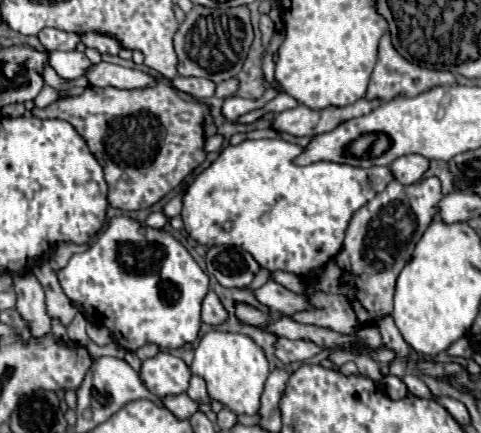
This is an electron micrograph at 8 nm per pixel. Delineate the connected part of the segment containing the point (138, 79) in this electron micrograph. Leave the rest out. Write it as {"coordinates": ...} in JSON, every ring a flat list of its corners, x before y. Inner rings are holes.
{"coordinates":[[100,61,96,65,92,65,86,73,90,85,96,87,118,87,118,89,138,89,138,87,152,87,156,83,156,79,140,69,126,69,114,63,106,63]]}

